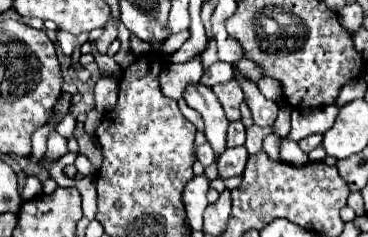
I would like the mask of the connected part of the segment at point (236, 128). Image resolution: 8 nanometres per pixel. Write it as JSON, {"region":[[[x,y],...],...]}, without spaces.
{"region":[[[231,122],[227,132],[227,146],[243,146],[245,144],[245,126],[241,122]]]}

